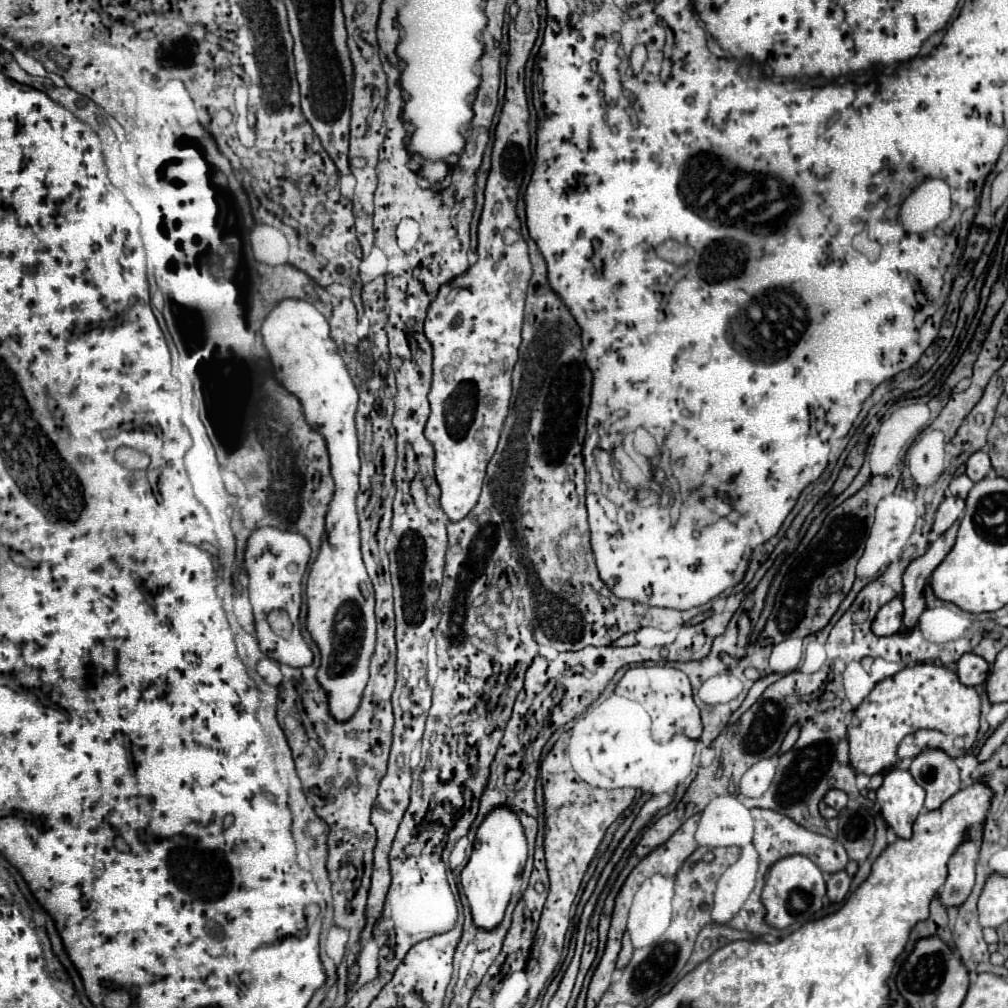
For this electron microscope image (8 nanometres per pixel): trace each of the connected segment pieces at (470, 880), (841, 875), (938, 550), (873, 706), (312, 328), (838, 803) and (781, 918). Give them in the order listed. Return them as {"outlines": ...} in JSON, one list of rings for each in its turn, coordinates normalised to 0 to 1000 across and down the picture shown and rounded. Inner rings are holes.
{"outlines":[[[[503,801],[489,803],[477,816],[469,836],[469,848],[461,858],[461,862],[457,864],[457,878],[467,898],[469,916],[473,920],[489,924],[499,914],[509,878],[517,870],[521,854],[523,854],[523,834],[519,828],[519,818],[515,816],[513,809]]],[[[830,864],[824,868],[824,872],[820,874],[820,890],[826,894],[826,896],[832,896],[838,892],[838,888],[842,886],[842,878],[844,878],[844,872],[838,864]]],[[[947,519],[943,525],[939,525],[920,545],[918,551],[914,551],[908,557],[904,557],[904,561],[900,563],[900,566],[896,570],[896,600],[898,600],[896,618],[898,618],[900,624],[908,622],[912,612],[914,612],[914,608],[918,606],[918,592],[916,592],[918,578],[924,572],[924,568],[930,564],[930,561],[945,545],[947,533],[949,533],[949,525],[951,525],[951,519]]],[[[910,658],[906,662],[898,662],[886,672],[872,676],[866,686],[856,693],[856,697],[846,705],[844,717],[840,721],[840,731],[842,731],[842,751],[844,751],[844,761],[850,767],[860,767],[868,769],[874,767],[880,761],[888,761],[890,753],[890,741],[894,733],[902,727],[908,727],[912,723],[930,723],[939,729],[947,729],[947,739],[949,741],[959,741],[961,745],[969,732],[971,725],[971,703],[973,703],[973,693],[971,688],[965,682],[959,682],[951,676],[949,668],[938,660],[928,660],[928,658]]],[[[293,295],[277,299],[259,322],[273,376],[297,394],[305,420],[314,426],[326,445],[332,491],[322,511],[322,531],[305,574],[305,624],[318,644],[316,678],[326,688],[332,713],[344,715],[356,701],[366,674],[366,654],[372,644],[372,586],[358,555],[356,515],[352,493],[356,487],[356,445],[352,426],[354,386],[326,332],[326,320],[307,299]]],[[[824,783],[824,785],[818,789],[818,797],[820,797],[822,801],[834,805],[834,803],[838,803],[838,799],[840,799],[840,789],[838,789],[836,785],[832,785],[832,783]]],[[[785,848],[785,850],[773,852],[763,862],[755,894],[761,902],[761,916],[765,920],[777,922],[789,916],[805,914],[807,908],[814,902],[816,890],[818,890],[818,872],[814,862],[799,848]]]]}

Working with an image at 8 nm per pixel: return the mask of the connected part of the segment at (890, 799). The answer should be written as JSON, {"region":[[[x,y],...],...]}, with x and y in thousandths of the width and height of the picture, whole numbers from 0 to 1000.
{"region":[[[886,763],[878,769],[876,779],[870,783],[874,809],[890,830],[902,832],[906,814],[916,803],[918,785],[906,775],[902,765]]]}

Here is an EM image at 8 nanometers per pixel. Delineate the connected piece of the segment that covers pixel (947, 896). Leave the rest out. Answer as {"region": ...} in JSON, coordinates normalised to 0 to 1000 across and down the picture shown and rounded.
{"region":[[[957,834],[941,852],[941,868],[938,878],[932,884],[932,892],[936,900],[953,900],[965,878],[967,878],[967,864],[971,854],[971,836]]]}

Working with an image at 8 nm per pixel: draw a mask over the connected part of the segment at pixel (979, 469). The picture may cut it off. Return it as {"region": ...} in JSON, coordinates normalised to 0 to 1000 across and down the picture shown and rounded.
{"region":[[[969,447],[961,453],[959,457],[959,473],[963,477],[973,477],[979,469],[983,467],[983,457],[981,457],[981,451],[977,447]]]}

